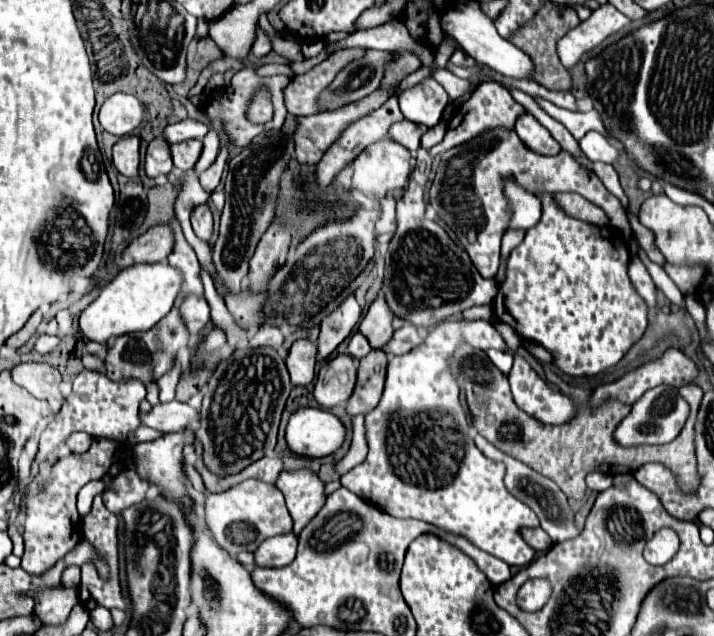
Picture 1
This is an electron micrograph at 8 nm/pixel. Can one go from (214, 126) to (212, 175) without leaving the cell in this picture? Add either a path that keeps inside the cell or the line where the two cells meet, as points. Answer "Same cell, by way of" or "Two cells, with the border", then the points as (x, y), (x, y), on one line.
Two cells, with the border (201, 172), (207, 170), (215, 162), (215, 159), (217, 158), (217, 155), (219, 154), (221, 148)

